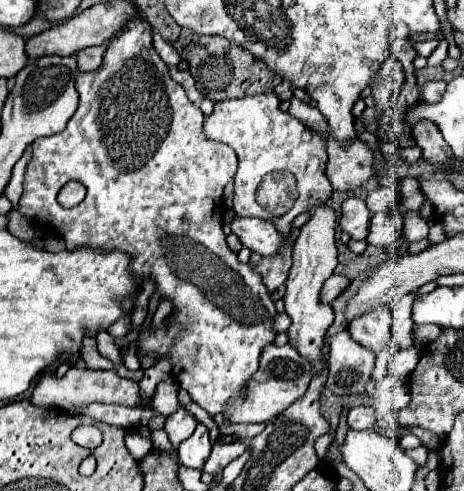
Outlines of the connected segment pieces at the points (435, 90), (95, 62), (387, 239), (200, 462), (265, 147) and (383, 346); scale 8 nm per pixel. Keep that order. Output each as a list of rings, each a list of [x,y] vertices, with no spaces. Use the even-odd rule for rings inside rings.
[[[429,81],[429,83],[425,83],[421,95],[429,103],[439,103],[443,93],[445,93],[445,81]]]
[[[99,45],[99,47],[85,47],[77,53],[77,63],[79,63],[79,71],[95,71],[99,69],[99,65],[103,63],[103,55],[107,51],[107,45]]]
[[[383,211],[383,213],[375,213],[371,217],[371,227],[369,227],[369,237],[367,243],[377,245],[377,247],[385,247],[391,245],[399,239],[403,229],[403,219],[399,213],[395,211]]]
[[[205,425],[196,426],[193,435],[179,445],[179,463],[189,469],[201,469],[211,453],[211,439]]]
[[[275,93],[265,95],[253,95],[243,99],[229,99],[215,103],[213,113],[205,119],[205,133],[211,139],[227,143],[231,149],[235,149],[239,157],[239,169],[235,173],[235,199],[233,199],[233,211],[237,215],[253,215],[259,219],[271,221],[277,231],[289,233],[291,221],[303,213],[309,205],[315,205],[317,201],[327,201],[333,193],[329,181],[325,181],[325,175],[321,173],[321,165],[325,165],[325,141],[317,137],[317,133],[309,133],[295,117],[289,117],[289,113],[283,113],[279,109],[279,99]],[[271,171],[291,171],[297,179],[297,201],[281,217],[273,217],[267,209],[263,209],[255,201],[255,191],[261,179]]]
[[[379,305],[359,317],[355,317],[347,331],[355,341],[369,347],[377,355],[375,369],[371,373],[373,381],[381,381],[387,375],[387,363],[397,353],[397,347],[391,337],[391,307]]]

